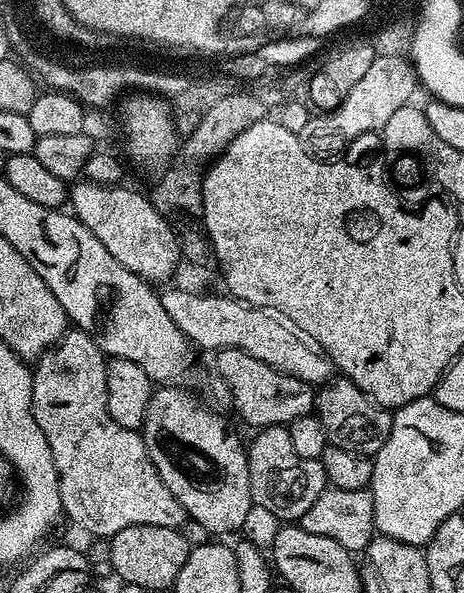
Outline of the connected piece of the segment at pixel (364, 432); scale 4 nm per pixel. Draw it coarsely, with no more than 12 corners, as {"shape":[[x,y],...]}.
{"shape":[[351,379],[317,388],[329,446],[371,457],[393,414]]}

